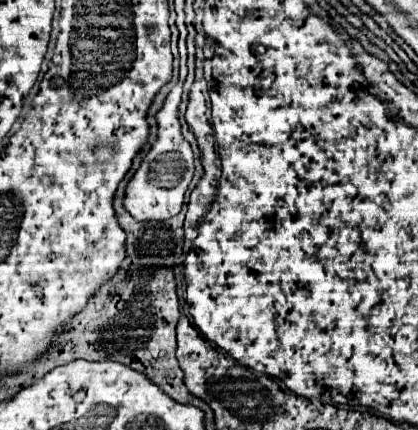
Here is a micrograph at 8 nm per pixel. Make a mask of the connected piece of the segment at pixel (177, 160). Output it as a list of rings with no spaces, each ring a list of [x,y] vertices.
[[[180,37],[178,43],[180,49],[180,79],[178,85],[172,87],[168,93],[162,109],[156,113],[156,123],[158,123],[158,135],[156,143],[152,149],[146,153],[142,159],[142,165],[134,173],[134,177],[126,185],[126,197],[124,197],[124,209],[136,219],[136,221],[166,221],[174,215],[180,213],[182,203],[184,203],[184,193],[188,189],[188,183],[192,181],[194,175],[194,159],[192,159],[192,149],[184,141],[180,123],[178,123],[178,105],[182,97],[182,85],[186,79],[186,41]]]

